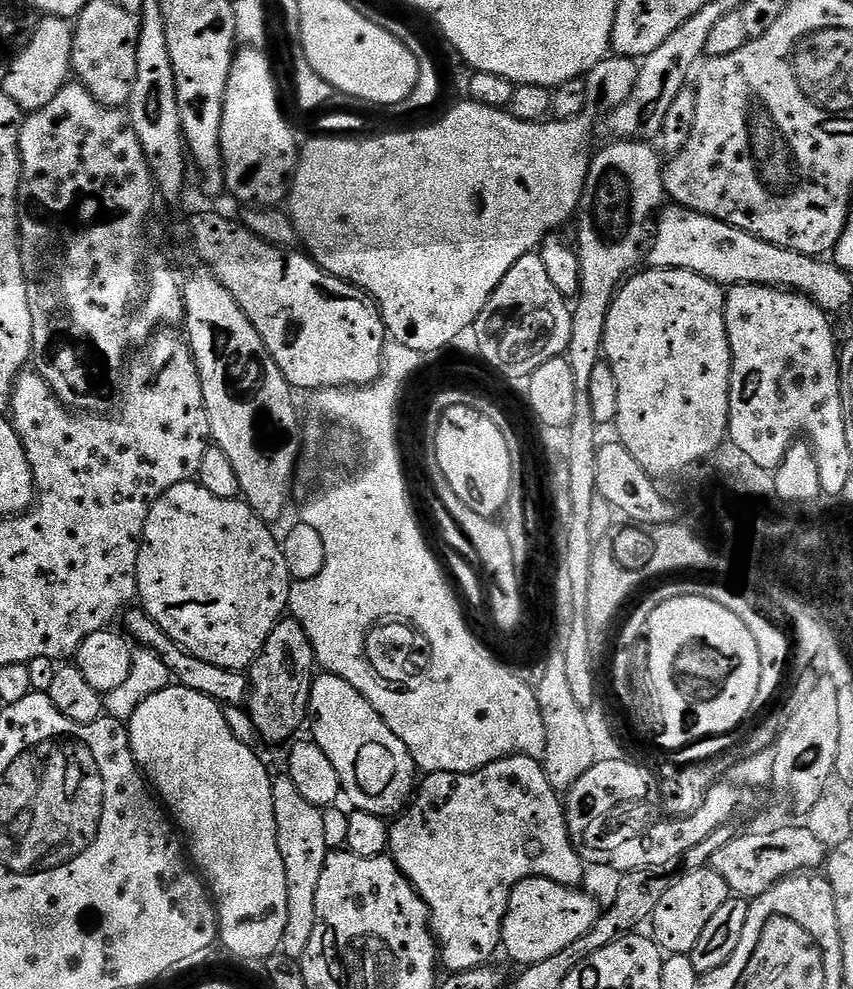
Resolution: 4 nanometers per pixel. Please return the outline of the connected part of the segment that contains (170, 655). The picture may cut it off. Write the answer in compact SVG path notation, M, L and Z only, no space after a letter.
M132 606L123 613L122 621L128 629L127 635L141 648L149 648L154 654L166 662L173 681L181 688L198 690L198 694L206 694L206 698L216 701L221 706L243 705L248 698L248 677L238 670L226 670L222 666L210 666L210 662L202 662L202 658L194 658L182 646L178 646L164 631L145 614L143 608Z

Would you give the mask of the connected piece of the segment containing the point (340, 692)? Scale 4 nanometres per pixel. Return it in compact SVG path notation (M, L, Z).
M320 674L312 681L310 690L310 702L308 703L308 720L310 728L312 724L311 739L315 740L317 746L330 758L330 763L334 765L334 770L338 770L338 778L343 795L348 796L352 803L351 807L358 812L366 814L378 814L385 818L395 817L404 811L406 805L414 795L414 789L418 784L418 769L410 750L406 750L406 742L382 722L378 710L350 686L341 676L330 676Z

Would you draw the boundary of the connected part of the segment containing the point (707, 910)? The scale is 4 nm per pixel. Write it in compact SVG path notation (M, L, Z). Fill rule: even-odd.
M709 866L702 870L684 872L666 894L662 894L658 906L654 906L654 914L650 921L651 939L660 945L668 956L686 956L692 953L702 929L714 918L714 913L722 906L722 902L730 899L730 893L722 874L718 874Z

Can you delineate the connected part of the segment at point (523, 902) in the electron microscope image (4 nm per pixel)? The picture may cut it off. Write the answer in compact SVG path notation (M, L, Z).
M524 876L516 885L511 885L506 896L506 907L504 910L504 926L500 929L500 938L503 951L508 951L508 956L519 966L546 962L554 954L559 954L561 950L566 950L570 942L582 938L594 926L594 922L599 918L602 911L601 905L596 905L596 900L586 893L580 892L579 887L568 888L564 884L559 884L553 880L547 880L545 876Z

